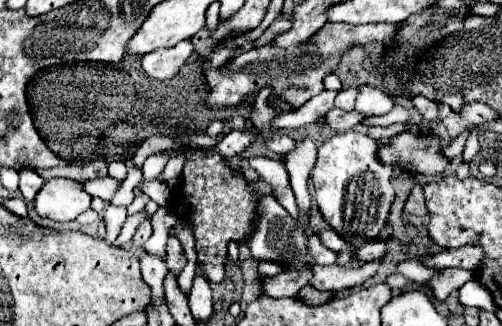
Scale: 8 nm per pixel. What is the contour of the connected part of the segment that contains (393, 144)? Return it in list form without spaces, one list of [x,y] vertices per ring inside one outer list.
[[[400,133],[382,143],[378,159],[392,163],[392,167],[400,167],[408,175],[436,177],[450,169],[450,161],[446,161],[440,151],[440,141],[414,133]]]

